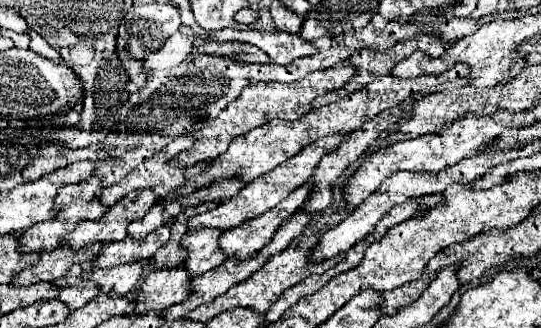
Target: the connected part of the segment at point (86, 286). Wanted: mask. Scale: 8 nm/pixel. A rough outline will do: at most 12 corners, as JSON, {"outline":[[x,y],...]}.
{"outline":[[76,263],[54,283],[58,299],[72,311],[98,295]]}

